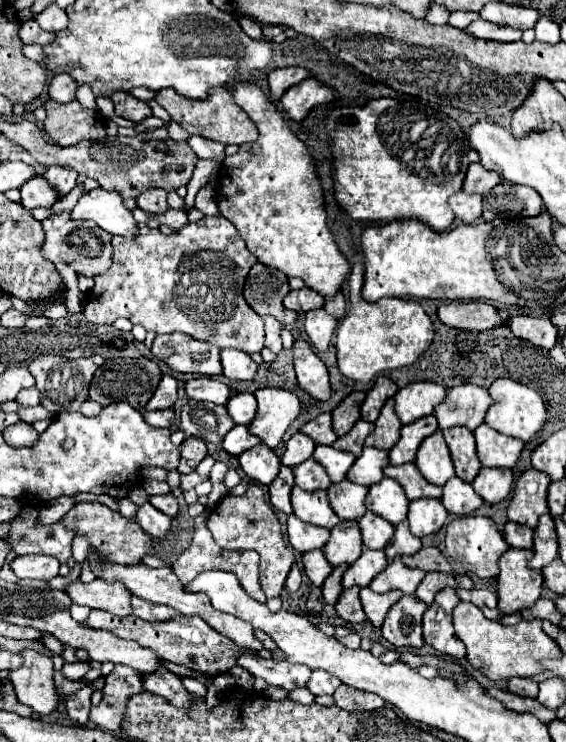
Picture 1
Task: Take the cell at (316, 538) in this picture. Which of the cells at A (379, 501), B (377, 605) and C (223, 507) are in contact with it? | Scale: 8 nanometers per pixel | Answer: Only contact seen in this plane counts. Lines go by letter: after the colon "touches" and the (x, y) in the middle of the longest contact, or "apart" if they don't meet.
A: apart
B: apart
C: touches (292, 546)

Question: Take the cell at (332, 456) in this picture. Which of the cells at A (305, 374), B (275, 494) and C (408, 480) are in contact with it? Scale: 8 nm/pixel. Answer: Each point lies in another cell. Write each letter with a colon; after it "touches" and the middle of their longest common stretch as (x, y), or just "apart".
A: apart
B: apart
C: apart

